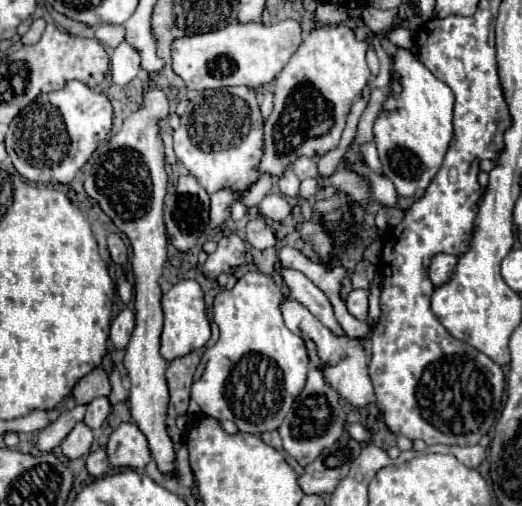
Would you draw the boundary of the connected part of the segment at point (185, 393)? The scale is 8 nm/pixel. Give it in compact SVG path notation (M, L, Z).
M205 348L195 350L193 354L187 354L185 358L175 358L173 362L169 362L169 368L167 368L167 384L169 384L169 394L171 394L169 418L173 418L173 420L187 414L193 374L197 370L197 364L199 364L203 352L205 352Z

